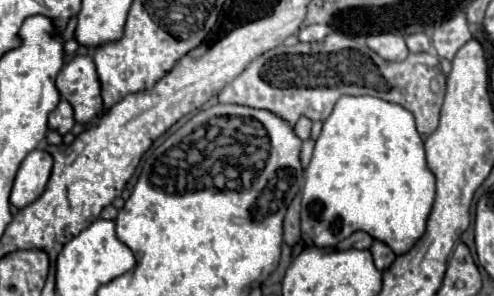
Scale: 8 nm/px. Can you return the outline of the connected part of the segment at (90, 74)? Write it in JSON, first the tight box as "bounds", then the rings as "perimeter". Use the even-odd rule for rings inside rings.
{"bounds":[56,55,102,125],"perimeter":[[[74,55],[56,79],[62,99],[74,107],[74,119],[82,125],[92,123],[102,113],[100,79],[90,55]]]}

